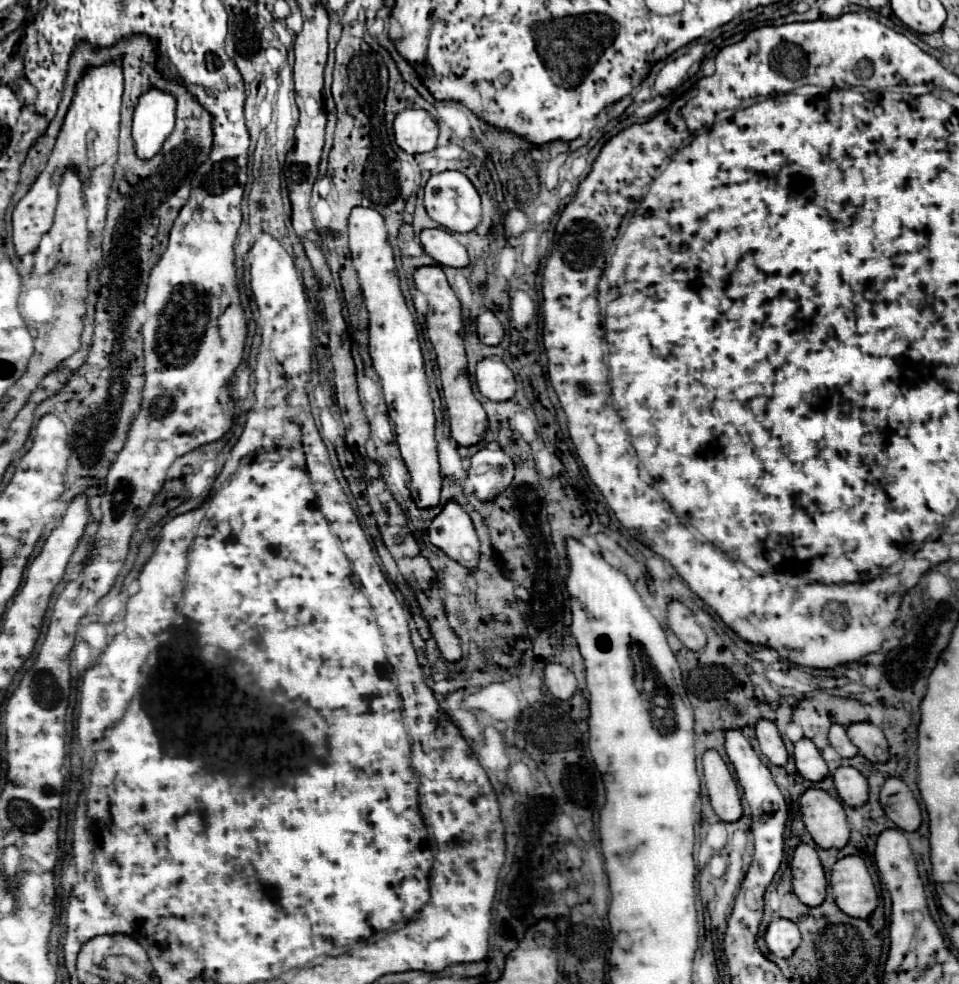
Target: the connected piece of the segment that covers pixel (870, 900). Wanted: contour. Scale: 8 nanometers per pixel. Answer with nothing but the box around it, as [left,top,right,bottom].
[830,855,876,917]

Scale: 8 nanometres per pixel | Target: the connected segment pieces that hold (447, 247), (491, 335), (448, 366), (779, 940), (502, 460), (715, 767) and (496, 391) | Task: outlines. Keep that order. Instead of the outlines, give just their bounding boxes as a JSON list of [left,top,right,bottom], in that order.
[[420,229,468,267],[476,311,504,345],[414,265,488,447],[766,919,800,957],[468,447,514,501],[702,751,742,823],[476,359,516,401]]

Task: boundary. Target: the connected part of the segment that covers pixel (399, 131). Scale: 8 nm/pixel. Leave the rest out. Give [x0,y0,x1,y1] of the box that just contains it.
[394,109,438,153]

